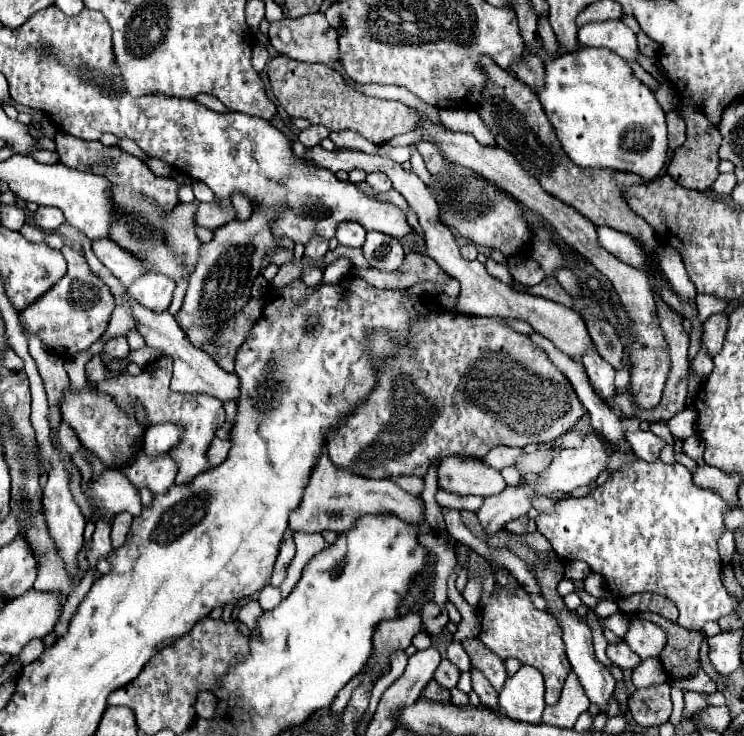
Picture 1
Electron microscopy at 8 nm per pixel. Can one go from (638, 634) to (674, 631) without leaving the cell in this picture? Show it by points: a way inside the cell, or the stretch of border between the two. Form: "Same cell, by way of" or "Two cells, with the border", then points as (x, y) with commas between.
Two cells, with the border (635, 615), (635, 617), (640, 617), (644, 620), (655, 621), (658, 626), (661, 626), (667, 632), (668, 643), (665, 643), (660, 659)

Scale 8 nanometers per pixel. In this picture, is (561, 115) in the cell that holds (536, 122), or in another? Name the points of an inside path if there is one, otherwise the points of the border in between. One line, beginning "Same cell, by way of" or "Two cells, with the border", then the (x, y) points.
Two cells, with the border (537, 93), (540, 104), (542, 104), (548, 120), (554, 127), (557, 139), (560, 141), (568, 158), (574, 164), (582, 168), (609, 168), (619, 171)

